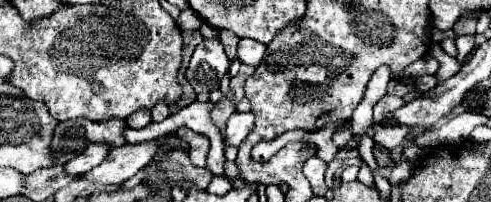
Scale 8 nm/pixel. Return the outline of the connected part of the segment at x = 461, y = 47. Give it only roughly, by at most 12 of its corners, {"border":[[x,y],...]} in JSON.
{"border":[[473,35],[455,39],[457,61],[463,63],[465,57],[475,47]]}

